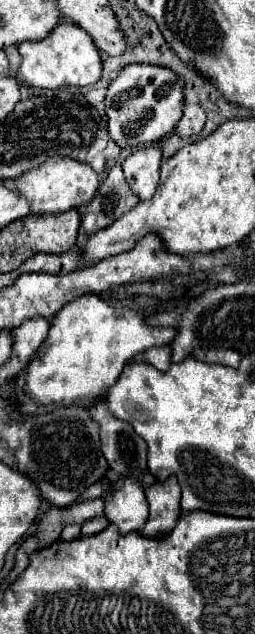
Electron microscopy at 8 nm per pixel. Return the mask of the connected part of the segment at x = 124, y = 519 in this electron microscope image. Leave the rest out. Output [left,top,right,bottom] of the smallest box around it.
[105,478,149,534]

